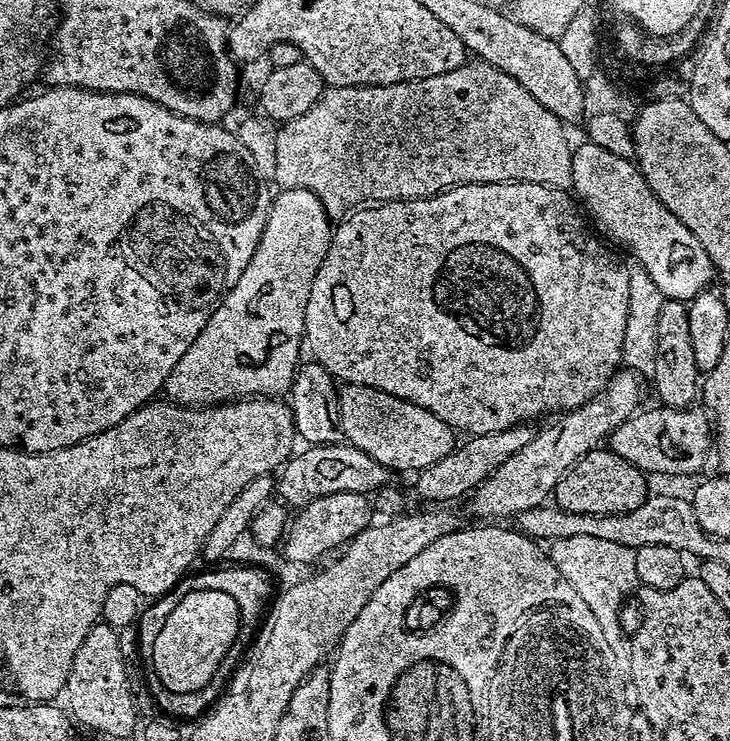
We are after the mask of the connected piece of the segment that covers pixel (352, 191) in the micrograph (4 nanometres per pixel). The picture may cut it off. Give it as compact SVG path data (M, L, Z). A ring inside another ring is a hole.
M479 58L469 59L462 66L458 66L458 70L450 70L446 74L434 74L434 78L422 78L421 80L411 80L410 82L398 82L390 86L378 86L377 84L369 84L363 88L334 88L325 87L321 96L304 114L293 120L281 123L278 127L278 142L274 145L274 159L278 162L276 167L275 183L280 183L281 189L285 188L305 188L313 192L322 202L322 206L328 211L329 217L340 218L349 210L355 209L357 206L367 205L369 202L383 202L386 200L416 200L419 196L433 196L444 191L445 188L453 188L455 184L485 184L486 182L510 182L517 180L518 182L530 182L531 184L541 184L542 186L550 186L551 188L563 188L565 190L572 188L572 153L573 145L568 145L568 136L566 133L566 125L562 123L554 114L550 114L550 110L546 110L546 106L542 106L542 102L529 94L524 87L520 85L514 78L510 78L510 74L499 72L494 66L487 64L486 61Z

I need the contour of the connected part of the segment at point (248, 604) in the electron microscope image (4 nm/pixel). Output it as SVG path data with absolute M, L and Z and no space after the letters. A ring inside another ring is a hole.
M232 562L228 564L232 572L228 572L224 566L208 566L203 569L204 580L192 580L192 584L204 584L204 590L222 590L222 594L230 594L230 598L234 598L234 602L238 602L238 614L240 615L240 629L234 638L234 642L230 646L230 650L226 650L226 658L222 658L222 662L218 666L218 670L214 670L214 678L210 678L210 682L206 682L206 686L202 686L202 690L197 692L187 692L186 694L178 694L166 690L166 686L162 686L162 682L158 678L158 674L149 671L148 675L148 692L152 695L154 703L160 707L159 711L169 718L175 718L177 721L187 722L195 721L204 715L217 700L220 695L228 687L228 681L232 679L233 672L236 671L239 663L244 658L244 653L248 647L252 645L252 641L256 638L256 633L270 607L270 601L273 599L272 580L268 577L267 567L260 566L258 571L252 572L256 566L252 562Z

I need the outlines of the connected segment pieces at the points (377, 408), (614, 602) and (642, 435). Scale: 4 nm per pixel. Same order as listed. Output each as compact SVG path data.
M344 384L339 389L341 430L343 439L349 444L353 444L358 450L370 454L376 462L382 462L393 473L412 472L415 473L421 468L434 466L438 458L446 458L453 448L457 447L457 433L438 414L430 414L422 406L414 402L406 402L397 396L386 394L382 390L374 390L370 386L358 386L357 384Z
M573 537L551 541L548 555L552 564L570 582L586 601L601 625L602 634L609 643L613 661L626 666L630 660L631 641L622 628L620 616L628 594L637 587L637 558L633 548L621 546L602 538Z
M689 406L687 408L656 408L645 407L637 410L612 431L606 441L608 451L618 454L618 458L626 458L634 466L638 466L645 474L657 472L660 476L692 476L704 463L709 463L710 453L714 448L714 428L710 423L710 416L703 407Z

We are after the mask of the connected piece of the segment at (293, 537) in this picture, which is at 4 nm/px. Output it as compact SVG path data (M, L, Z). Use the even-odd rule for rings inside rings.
M343 492L326 494L326 498L314 498L314 502L295 513L282 540L284 556L292 564L312 564L326 552L335 553L362 530L366 530L373 520L374 504L365 493Z

